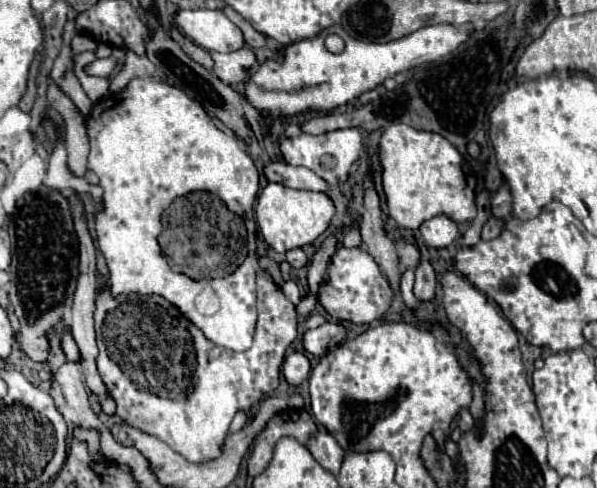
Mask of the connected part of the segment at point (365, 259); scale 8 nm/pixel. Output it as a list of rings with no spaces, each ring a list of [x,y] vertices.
[[[364,246],[358,248],[338,248],[332,256],[326,282],[320,286],[318,302],[326,310],[332,322],[352,322],[352,324],[370,324],[380,320],[392,306],[394,290],[380,272],[374,258]]]

